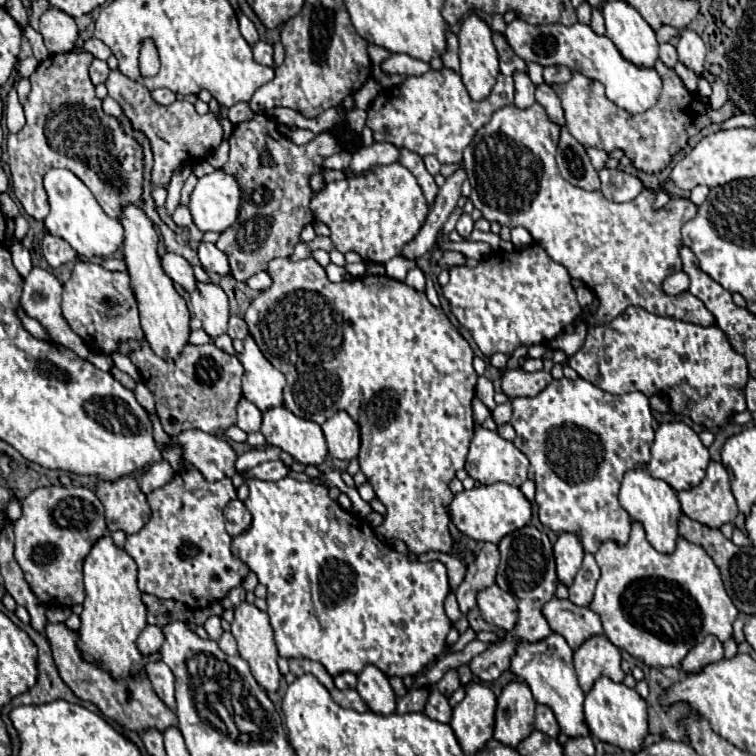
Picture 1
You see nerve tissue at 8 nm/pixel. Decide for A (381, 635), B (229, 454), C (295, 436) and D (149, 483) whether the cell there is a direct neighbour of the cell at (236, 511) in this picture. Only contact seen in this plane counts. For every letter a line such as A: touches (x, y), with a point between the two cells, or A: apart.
A: touches (249, 520)
B: apart
C: apart
D: apart

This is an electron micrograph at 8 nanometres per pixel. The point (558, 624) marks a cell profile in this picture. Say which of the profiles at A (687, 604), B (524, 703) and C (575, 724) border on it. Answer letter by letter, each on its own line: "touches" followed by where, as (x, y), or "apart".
A: touches (599, 618)
B: apart
C: touches (564, 639)

